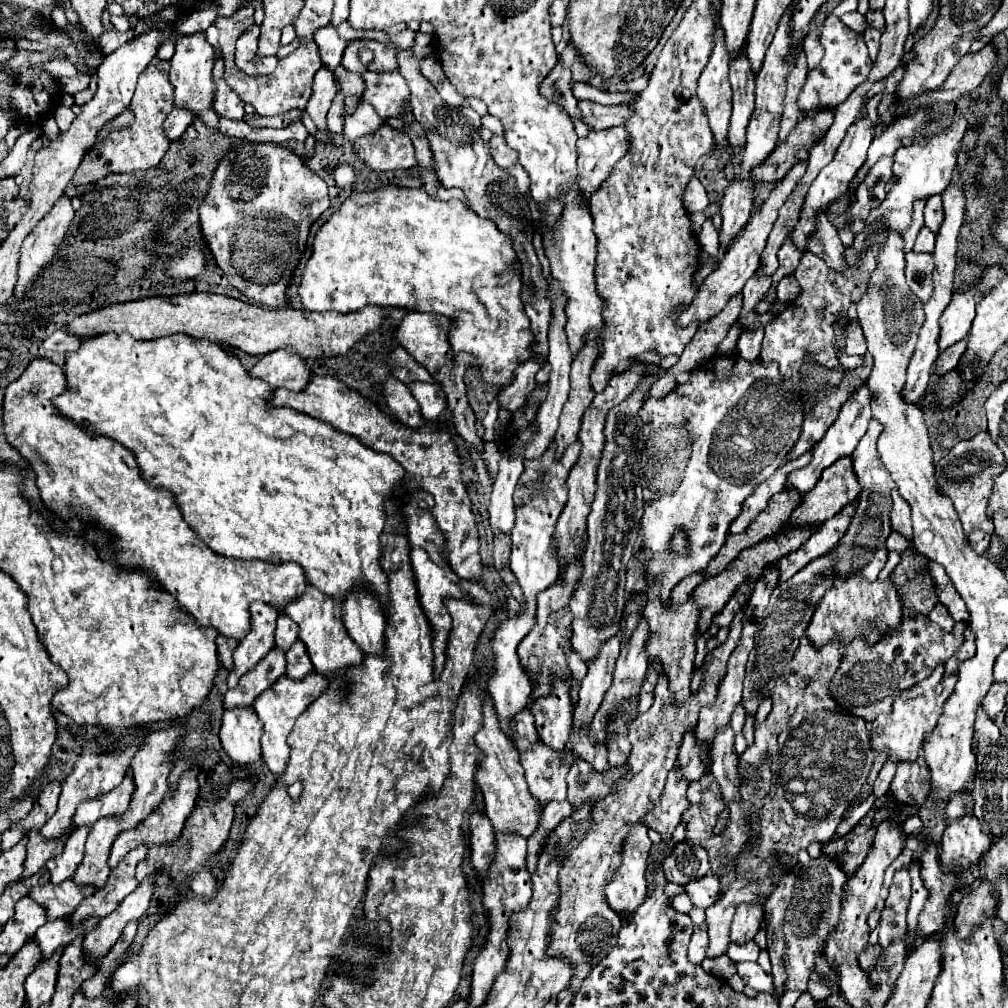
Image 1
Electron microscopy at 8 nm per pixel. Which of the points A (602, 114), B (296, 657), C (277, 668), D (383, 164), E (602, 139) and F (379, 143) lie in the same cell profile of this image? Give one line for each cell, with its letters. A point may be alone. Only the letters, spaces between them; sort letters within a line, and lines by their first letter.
A
B
C
D F
E

